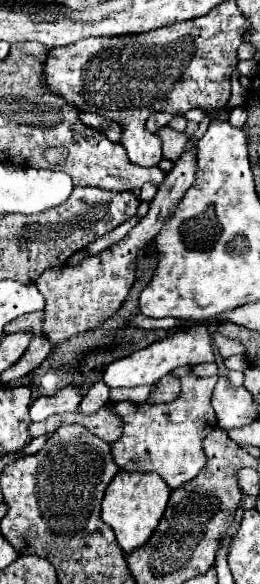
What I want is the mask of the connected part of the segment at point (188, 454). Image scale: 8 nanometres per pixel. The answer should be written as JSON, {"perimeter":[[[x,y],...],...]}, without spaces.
{"perimeter":[[[185,375],[181,377],[179,397],[169,403],[105,403],[111,413],[123,419],[123,433],[111,445],[115,463],[127,471],[155,471],[171,489],[177,489],[183,483],[191,481],[205,467],[205,453],[201,443],[207,437],[207,433],[211,433],[217,427],[215,413],[211,407],[211,393],[217,385],[217,379],[217,375]]]}

